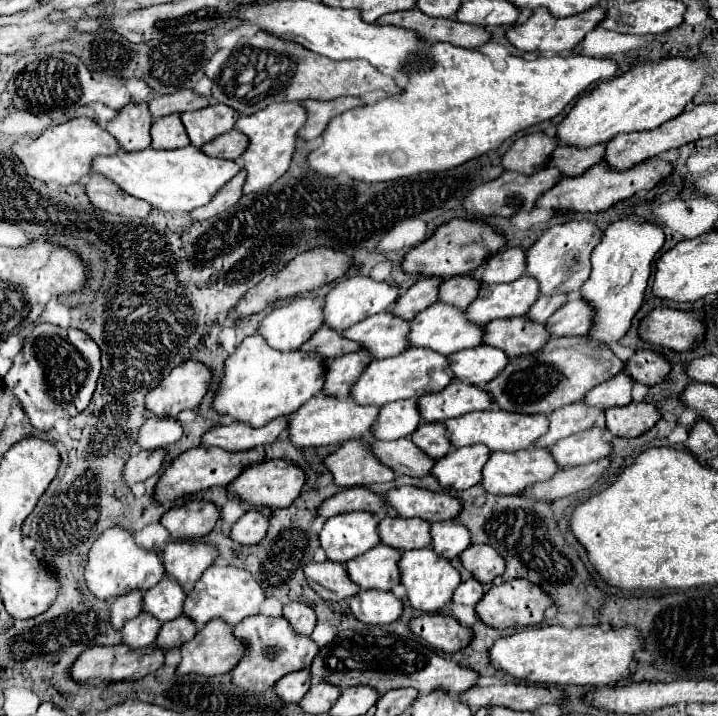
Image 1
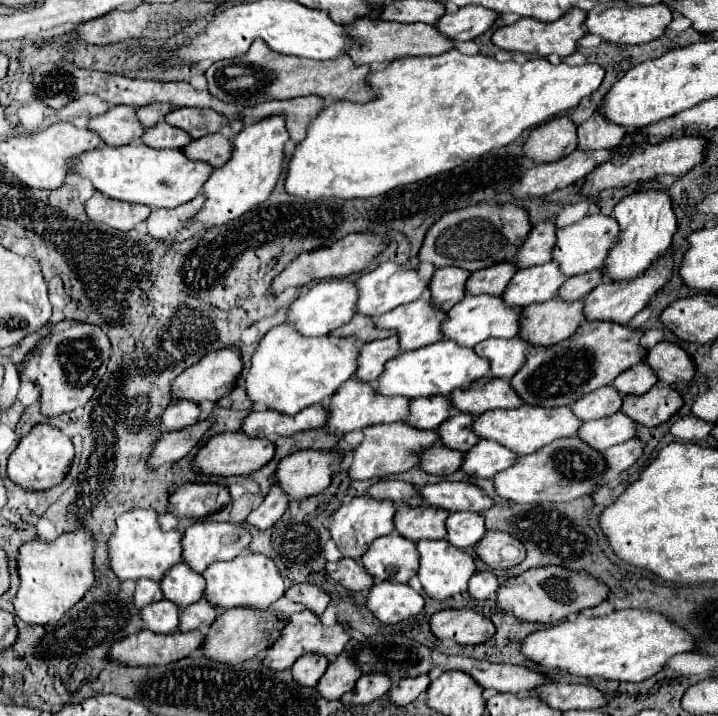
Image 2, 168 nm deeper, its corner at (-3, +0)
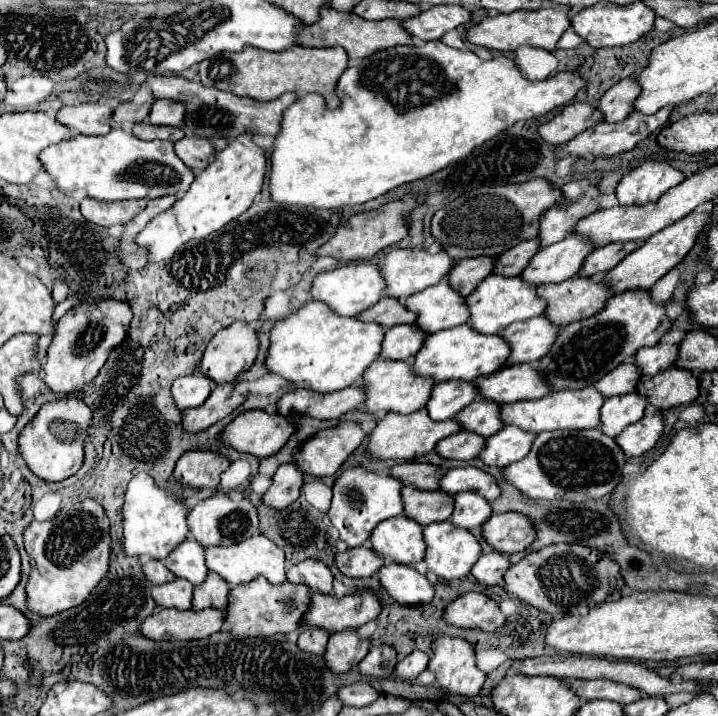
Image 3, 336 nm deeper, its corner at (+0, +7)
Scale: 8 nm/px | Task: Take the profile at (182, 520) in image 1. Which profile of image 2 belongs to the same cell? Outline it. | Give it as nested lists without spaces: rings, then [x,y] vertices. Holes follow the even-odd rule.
[[[183,483],[169,497],[169,513],[203,519],[231,501],[229,491],[219,483]]]

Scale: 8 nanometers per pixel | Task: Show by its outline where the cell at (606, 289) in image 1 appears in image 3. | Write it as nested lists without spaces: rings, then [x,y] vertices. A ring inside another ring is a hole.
[[[644,162],[620,180],[616,186],[616,198],[622,206],[658,202],[662,194],[666,194],[682,180],[684,176],[666,162]]]

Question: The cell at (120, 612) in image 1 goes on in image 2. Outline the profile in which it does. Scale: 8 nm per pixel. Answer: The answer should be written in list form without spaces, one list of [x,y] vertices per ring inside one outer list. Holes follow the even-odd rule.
[[[139,579],[137,581],[137,589],[135,589],[135,605],[139,609],[143,609],[145,605],[149,605],[151,601],[159,601],[163,599],[161,587],[157,581],[149,581],[149,579]]]

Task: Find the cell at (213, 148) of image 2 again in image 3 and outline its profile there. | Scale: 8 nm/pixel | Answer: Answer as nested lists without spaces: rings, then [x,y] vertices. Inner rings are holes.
[[[184,136],[174,144],[174,150],[182,158],[182,162],[194,170],[204,170],[216,156],[216,148],[210,138],[198,136]]]

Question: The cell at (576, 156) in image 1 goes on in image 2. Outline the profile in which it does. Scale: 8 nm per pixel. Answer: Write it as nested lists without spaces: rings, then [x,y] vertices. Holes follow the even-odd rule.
[[[595,111],[579,125],[579,147],[583,149],[613,149],[623,141],[625,127],[609,121],[601,111]]]

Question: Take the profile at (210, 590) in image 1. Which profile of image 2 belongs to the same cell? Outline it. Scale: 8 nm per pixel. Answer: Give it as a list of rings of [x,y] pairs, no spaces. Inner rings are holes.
[[[243,553],[235,557],[233,561],[217,561],[211,563],[203,577],[207,581],[205,595],[209,601],[215,601],[219,609],[229,609],[237,605],[251,605],[255,609],[269,609],[271,603],[275,603],[285,593],[285,583],[275,567],[275,563],[263,555],[263,553]]]

